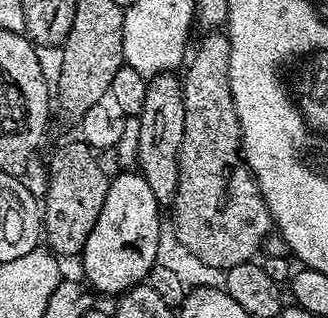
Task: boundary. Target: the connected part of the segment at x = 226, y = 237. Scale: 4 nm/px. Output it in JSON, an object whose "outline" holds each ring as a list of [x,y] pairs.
{"outline":[[[224,33],[204,35],[201,47],[192,51],[189,71],[183,74],[183,148],[179,152],[179,188],[173,197],[173,230],[177,238],[202,262],[213,270],[224,272],[235,264],[256,259],[265,245],[265,237],[274,229],[273,217],[261,195],[253,173],[245,163],[241,148],[241,125],[235,112],[235,100],[229,83],[229,40]]]}

